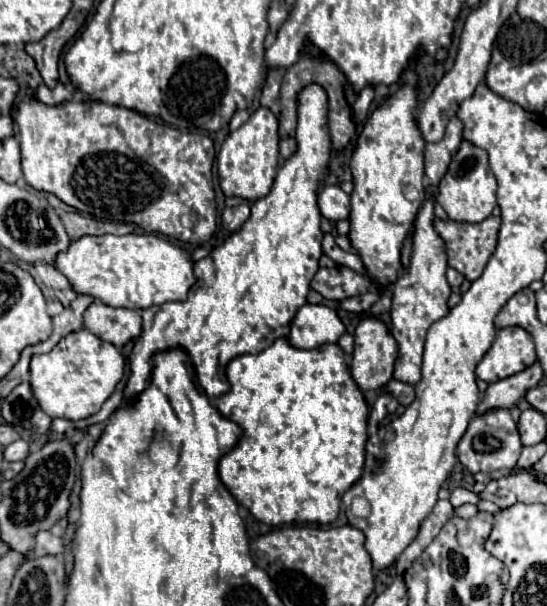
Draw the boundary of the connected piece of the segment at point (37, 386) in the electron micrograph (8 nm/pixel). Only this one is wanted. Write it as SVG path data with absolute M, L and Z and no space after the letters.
M87 329L69 333L53 351L33 355L31 359L31 389L39 401L39 407L51 419L63 417L69 421L81 421L95 415L123 377L123 353L109 341L95 337L95 333L87 333Z

